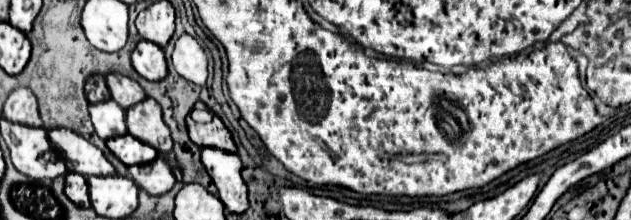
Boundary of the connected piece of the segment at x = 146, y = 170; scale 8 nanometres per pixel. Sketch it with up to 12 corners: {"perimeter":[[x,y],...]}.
{"perimeter":[[163,154],[131,166],[129,176],[151,196],[169,192],[175,174]]}

